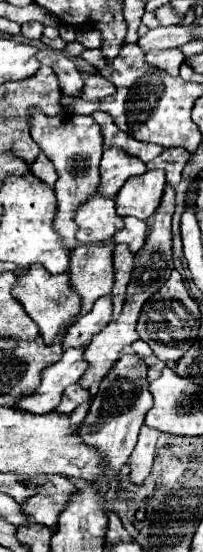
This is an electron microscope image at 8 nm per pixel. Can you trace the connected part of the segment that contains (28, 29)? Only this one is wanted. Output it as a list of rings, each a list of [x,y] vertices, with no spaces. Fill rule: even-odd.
[[[35,21],[35,23],[25,23],[25,25],[21,27],[21,33],[23,33],[23,37],[27,37],[27,39],[41,39],[41,35],[43,35],[43,25],[41,25],[39,21]]]

